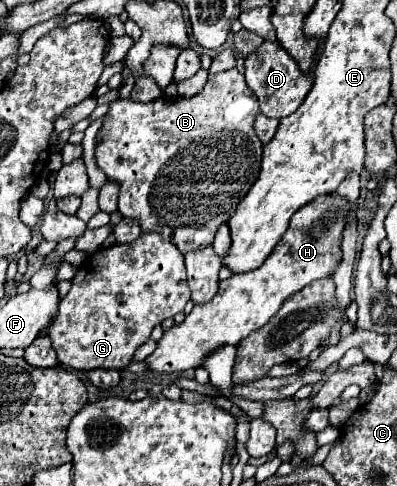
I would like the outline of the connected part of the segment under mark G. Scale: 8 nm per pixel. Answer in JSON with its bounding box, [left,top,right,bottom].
[49,233,189,371]

